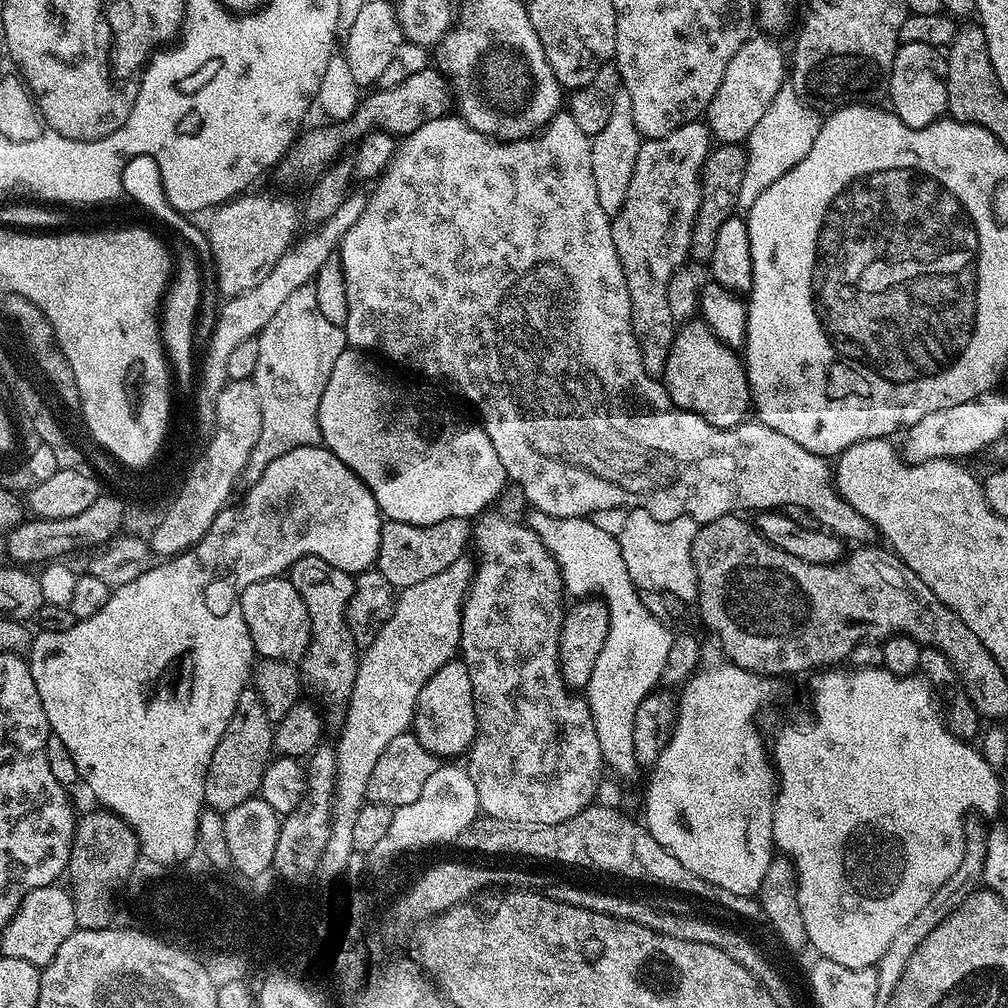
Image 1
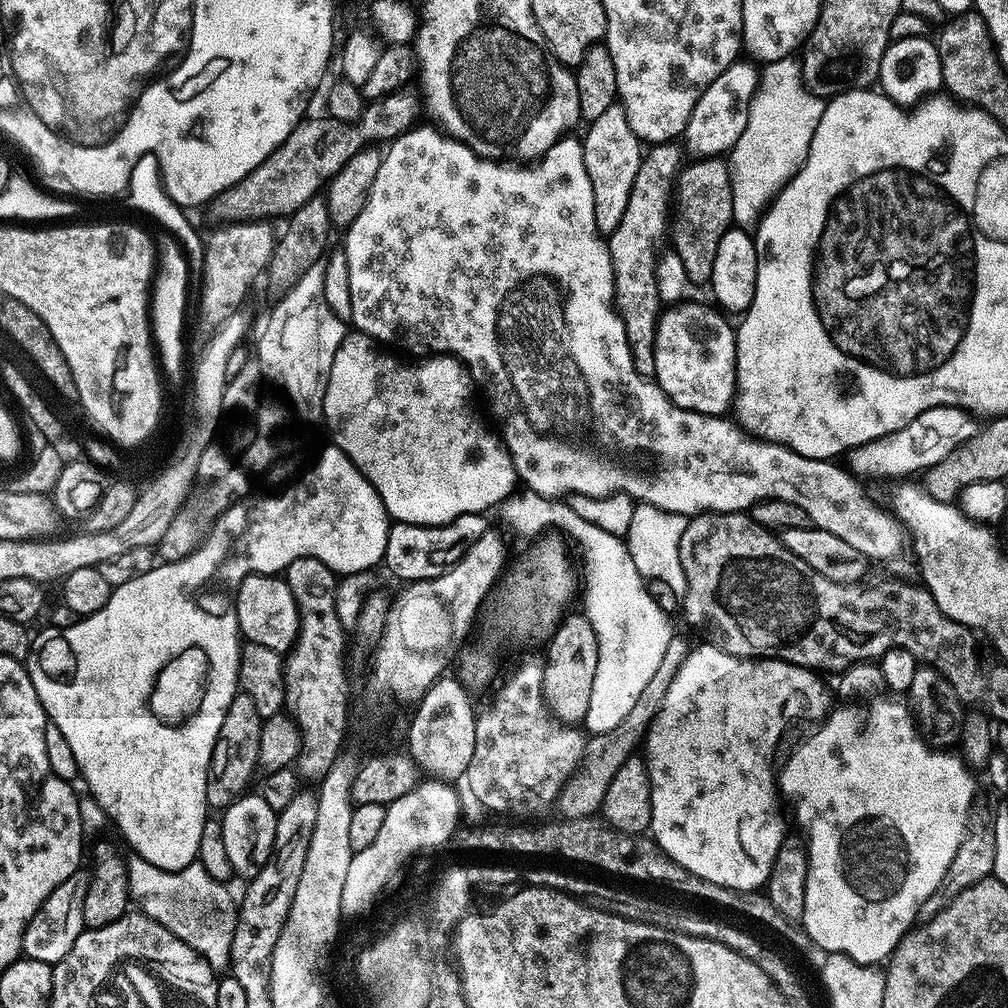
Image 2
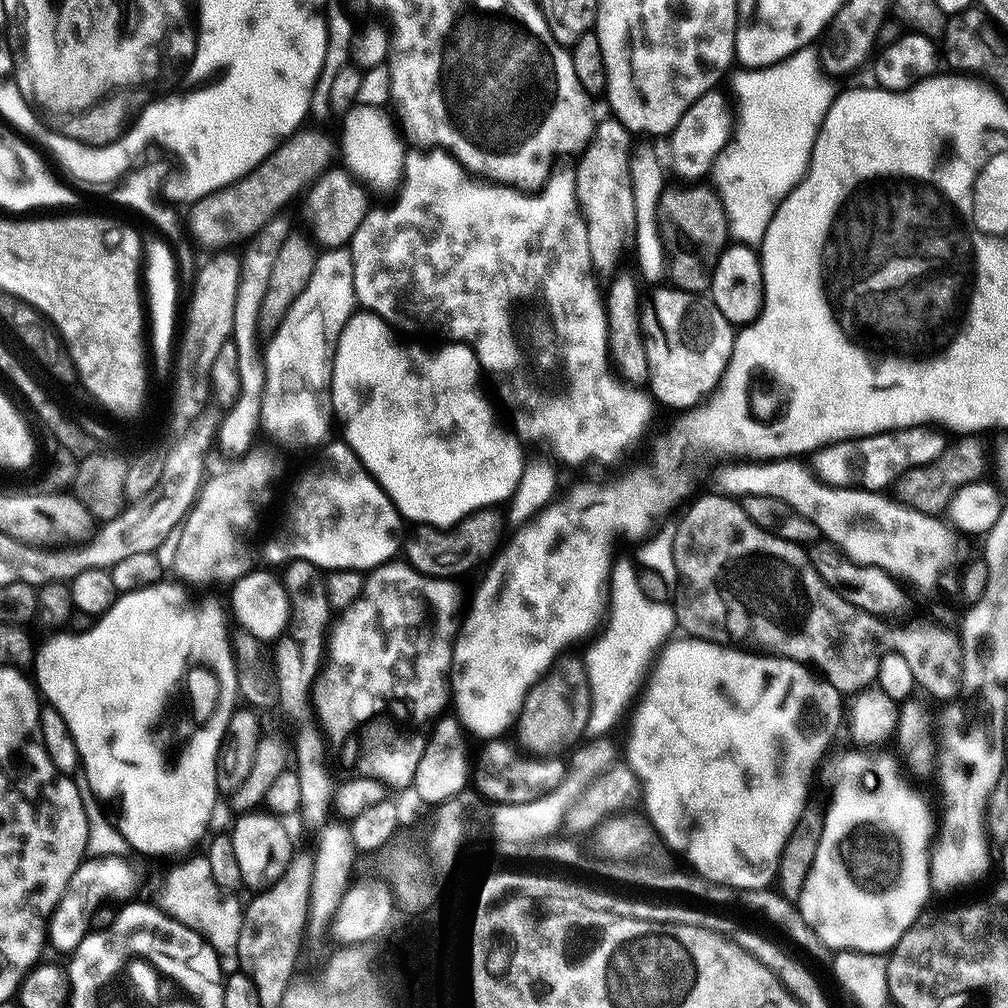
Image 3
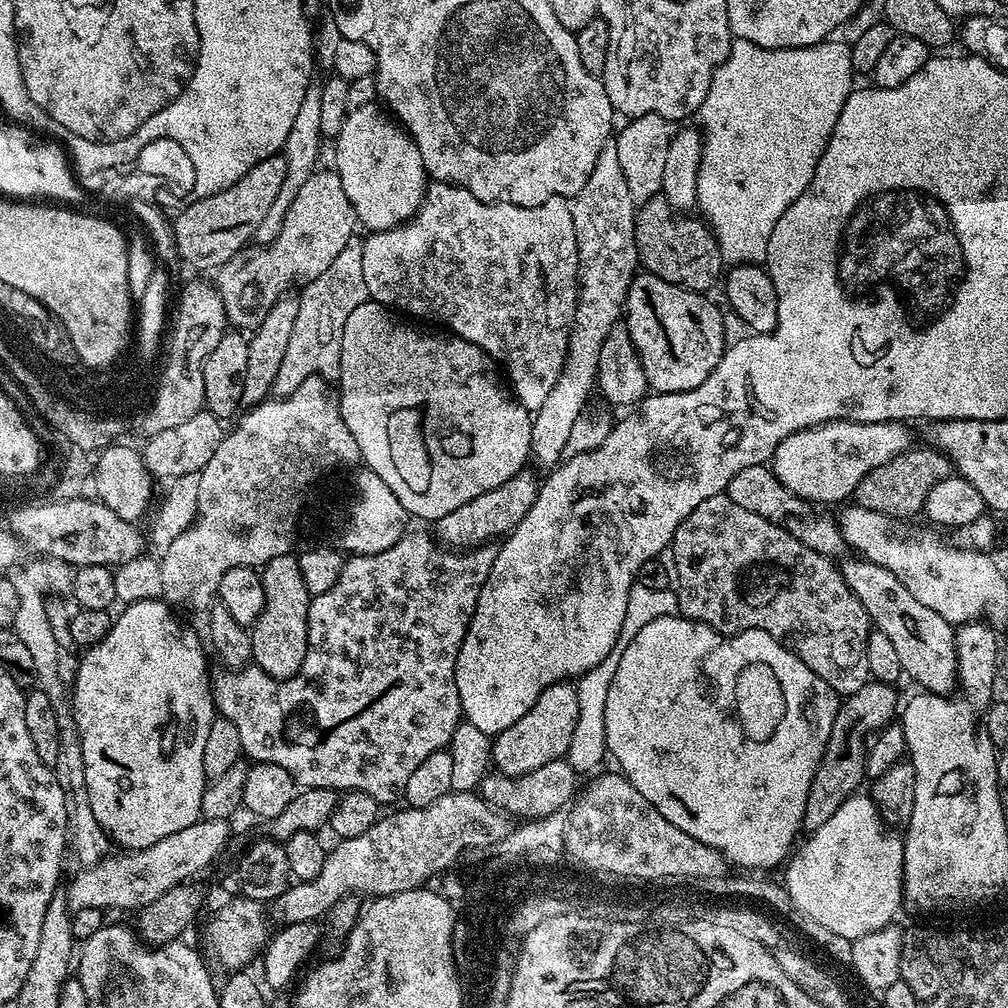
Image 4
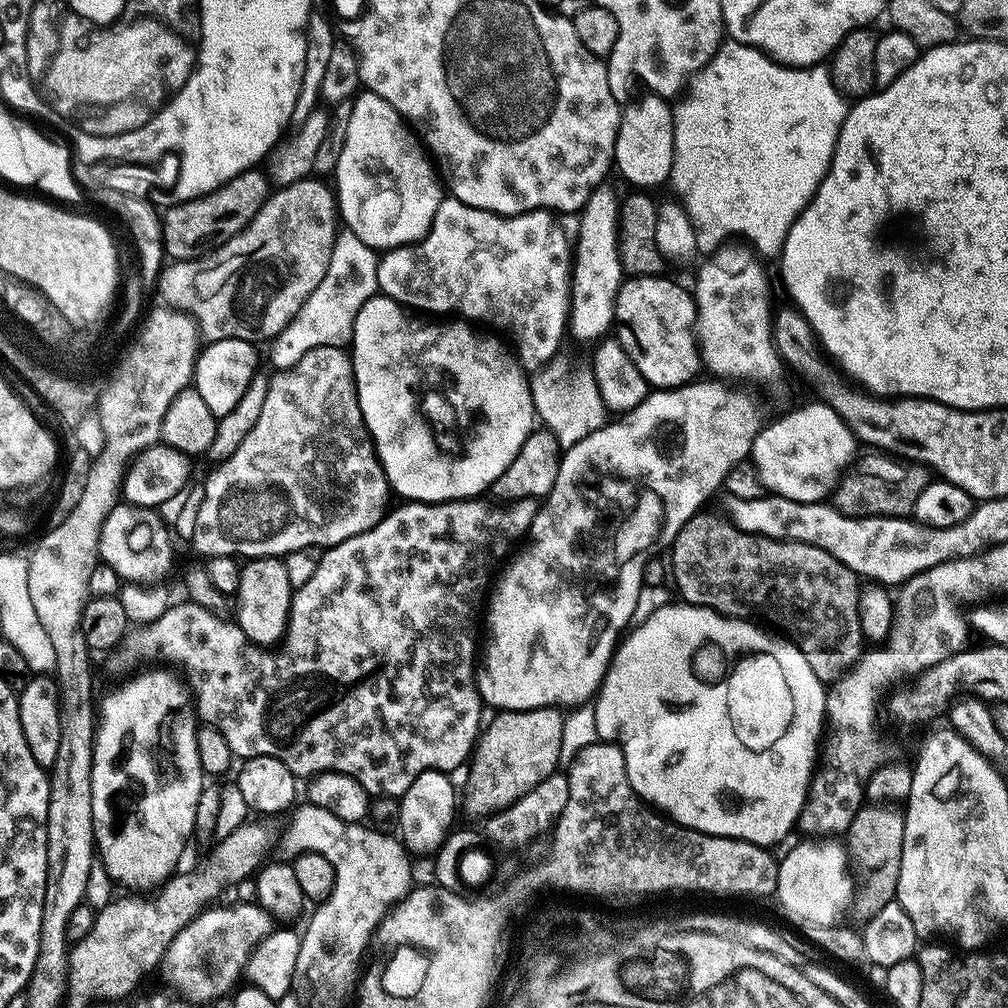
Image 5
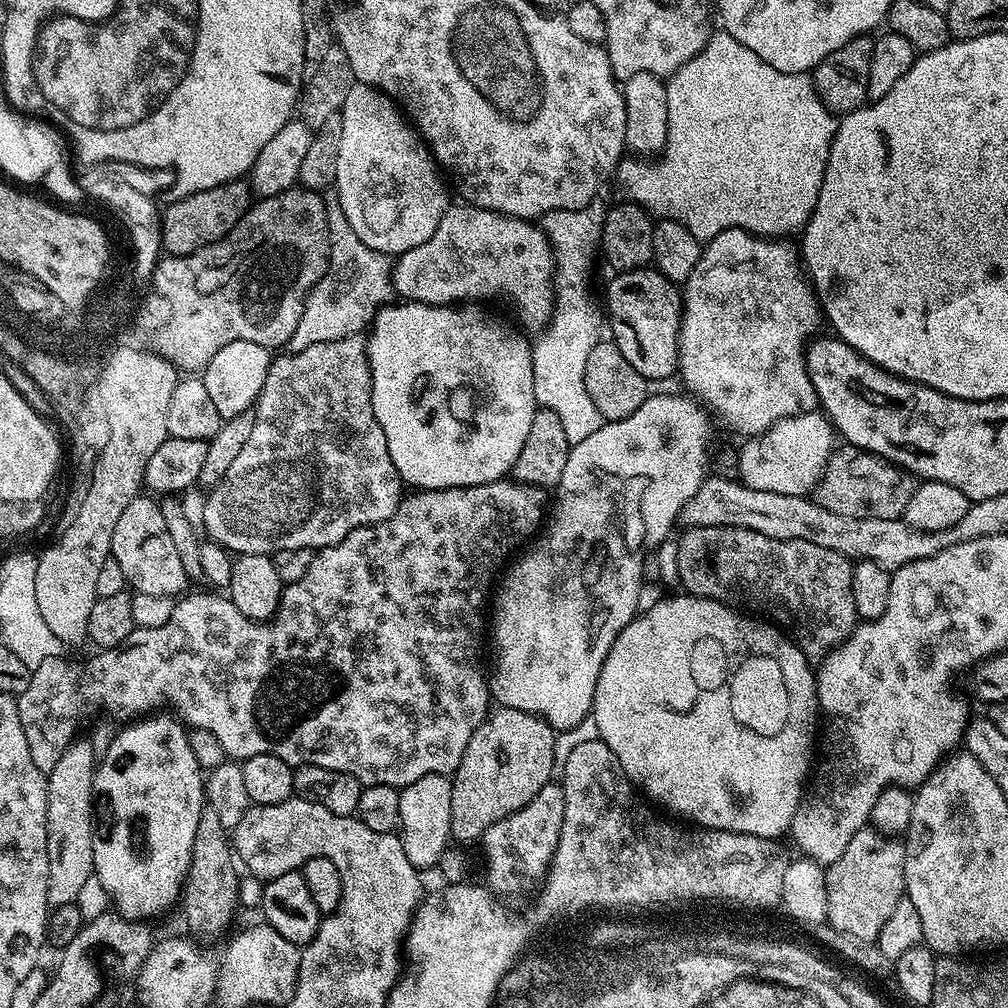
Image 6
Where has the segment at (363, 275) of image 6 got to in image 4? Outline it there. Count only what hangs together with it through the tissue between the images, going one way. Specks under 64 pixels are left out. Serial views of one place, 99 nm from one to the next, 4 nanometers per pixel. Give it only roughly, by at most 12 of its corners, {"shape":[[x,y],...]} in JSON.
{"shape":[[362,243],[298,296],[274,385],[288,396],[333,363],[350,310],[369,299]]}

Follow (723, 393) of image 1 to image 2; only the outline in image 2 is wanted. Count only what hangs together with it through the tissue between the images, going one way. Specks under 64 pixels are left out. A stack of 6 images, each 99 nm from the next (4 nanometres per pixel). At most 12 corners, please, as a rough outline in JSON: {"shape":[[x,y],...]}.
{"shape":[[711,303],[665,307],[655,381],[672,401],[724,416],[736,334]]}

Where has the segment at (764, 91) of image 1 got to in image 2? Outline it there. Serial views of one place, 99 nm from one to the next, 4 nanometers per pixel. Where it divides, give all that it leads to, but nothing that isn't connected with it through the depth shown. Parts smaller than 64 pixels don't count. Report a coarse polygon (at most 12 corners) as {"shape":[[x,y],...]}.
{"shape":[[747,59],[698,98],[682,144],[700,158],[731,153],[756,93]]}

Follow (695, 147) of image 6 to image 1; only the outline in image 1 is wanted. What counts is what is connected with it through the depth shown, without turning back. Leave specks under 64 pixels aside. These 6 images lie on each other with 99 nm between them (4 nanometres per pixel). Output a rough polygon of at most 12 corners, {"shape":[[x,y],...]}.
{"shape":[[792,87],[778,90],[746,141],[738,201],[810,154],[821,113]]}

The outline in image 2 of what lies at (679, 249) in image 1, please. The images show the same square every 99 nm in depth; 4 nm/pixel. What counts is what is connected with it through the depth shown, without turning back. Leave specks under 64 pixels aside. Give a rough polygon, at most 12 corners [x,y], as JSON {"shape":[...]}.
{"shape":[[675,143],[643,153],[607,237],[636,372],[655,377],[655,240],[682,167]]}

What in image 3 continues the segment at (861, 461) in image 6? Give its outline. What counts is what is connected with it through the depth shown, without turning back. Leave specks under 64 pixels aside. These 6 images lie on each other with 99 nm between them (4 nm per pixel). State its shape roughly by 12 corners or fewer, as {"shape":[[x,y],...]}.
{"shape":[[977,437],[949,443],[934,462],[894,481],[895,499],[931,516],[981,479]]}

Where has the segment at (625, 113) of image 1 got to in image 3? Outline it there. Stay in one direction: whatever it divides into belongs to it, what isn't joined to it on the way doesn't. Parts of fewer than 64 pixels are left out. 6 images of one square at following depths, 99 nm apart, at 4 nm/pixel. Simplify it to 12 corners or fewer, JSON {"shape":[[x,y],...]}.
{"shape":[[601,119],[574,167],[601,277],[636,234],[634,136]]}

